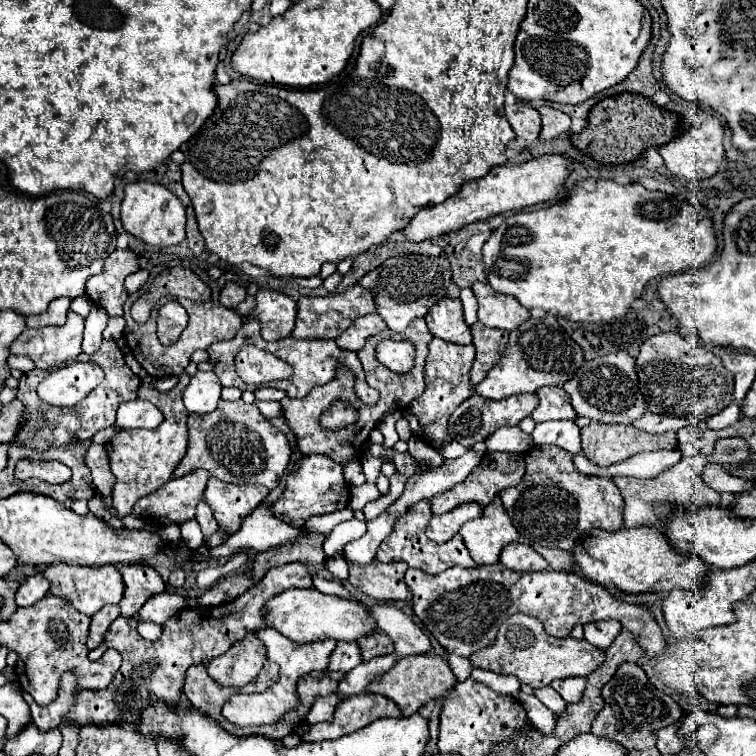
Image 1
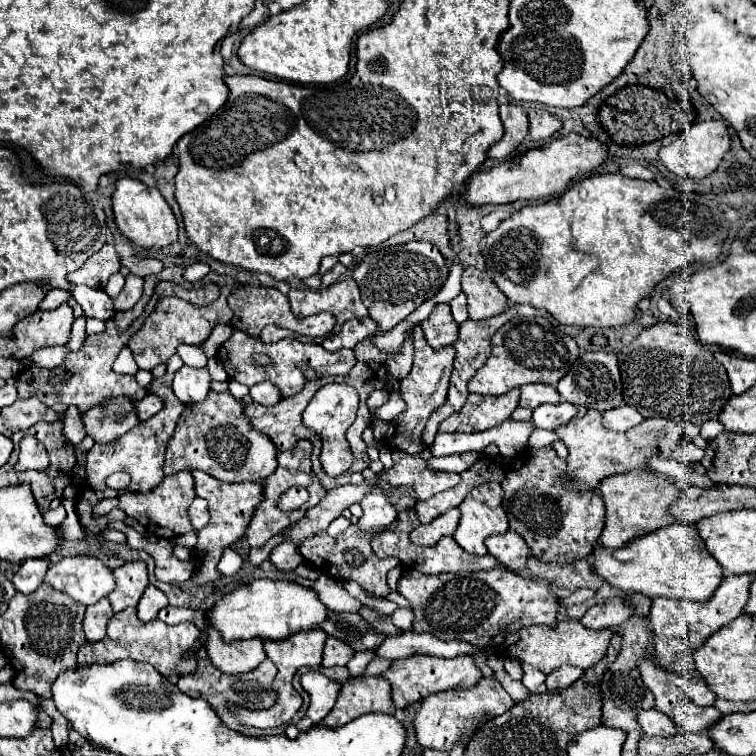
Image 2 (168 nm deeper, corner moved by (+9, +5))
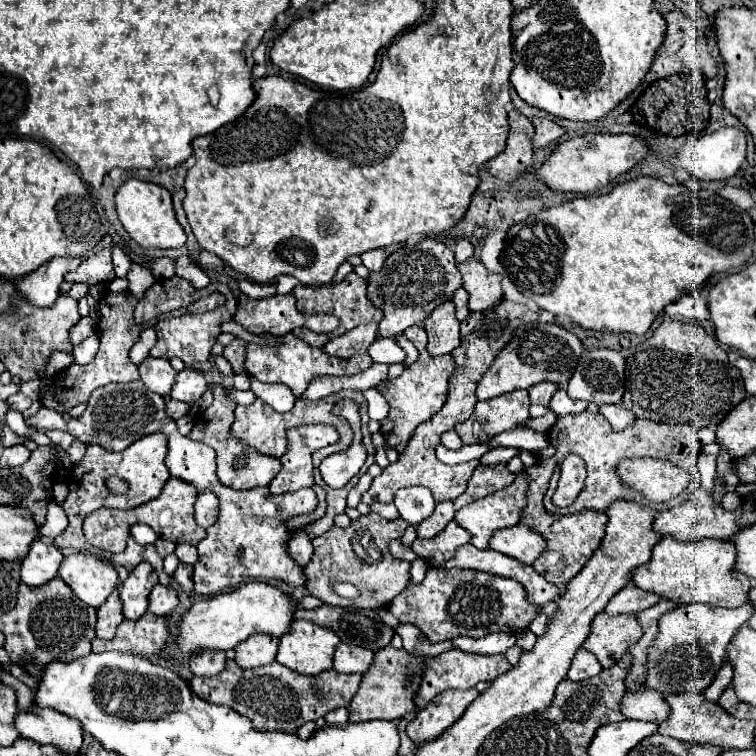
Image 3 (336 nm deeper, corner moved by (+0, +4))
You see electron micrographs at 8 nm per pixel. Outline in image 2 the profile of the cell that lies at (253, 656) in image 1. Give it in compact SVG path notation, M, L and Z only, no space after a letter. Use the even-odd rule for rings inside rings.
M209 627L207 653L211 663L215 663L219 671L231 675L253 671L267 657L261 639L241 639L235 643L223 643L223 639L219 639L219 633L213 627Z

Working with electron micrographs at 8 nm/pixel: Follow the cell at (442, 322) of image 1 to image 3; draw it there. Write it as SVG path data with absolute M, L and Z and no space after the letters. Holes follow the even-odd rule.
M452 300L440 304L440 308L436 308L432 316L428 316L424 328L428 332L428 352L432 356L450 354L460 346L460 322L456 318Z

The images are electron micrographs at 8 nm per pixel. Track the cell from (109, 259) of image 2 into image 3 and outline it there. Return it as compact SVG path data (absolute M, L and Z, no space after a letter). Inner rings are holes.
M104 248L92 254L77 269L65 275L65 280L68 282L84 283L88 286L110 284L114 278L116 274L112 268L112 248Z

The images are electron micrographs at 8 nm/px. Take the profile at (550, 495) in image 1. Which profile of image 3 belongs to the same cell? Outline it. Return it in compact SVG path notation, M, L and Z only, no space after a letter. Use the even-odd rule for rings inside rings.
M538 458L532 468L524 470L524 474L528 476L528 492L526 492L528 504L522 510L520 524L532 528L534 532L544 536L544 540L546 540L546 550L532 564L534 570L538 574L542 574L550 584L562 586L562 584L568 584L584 568L584 564L592 558L592 554L600 546L606 526L608 526L608 516L606 516L606 512L576 512L572 516L548 514L542 500L544 500L548 480L550 480L554 468L556 468L554 458Z

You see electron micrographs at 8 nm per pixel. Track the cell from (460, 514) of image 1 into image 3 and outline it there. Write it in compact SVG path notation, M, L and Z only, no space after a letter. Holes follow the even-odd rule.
M452 520L444 528L444 532L440 532L438 536L428 538L428 540L416 538L412 542L412 550L430 562L431 566L439 567L454 556L458 546L468 544L468 542L470 542L470 534Z

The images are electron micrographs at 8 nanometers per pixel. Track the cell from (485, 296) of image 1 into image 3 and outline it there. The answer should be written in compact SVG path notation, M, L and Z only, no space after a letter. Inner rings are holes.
M476 258L458 264L458 270L462 274L464 288L470 294L468 308L472 312L486 312L488 308L494 308L496 304L500 304L500 300L504 300L504 292L500 286L502 276L488 272Z

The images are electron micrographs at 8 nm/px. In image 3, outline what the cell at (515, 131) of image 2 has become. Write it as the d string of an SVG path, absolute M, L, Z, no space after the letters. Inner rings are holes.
M518 110L508 112L510 134L506 140L506 150L492 160L488 160L490 172L500 180L516 180L532 164L532 136L534 124L530 118Z

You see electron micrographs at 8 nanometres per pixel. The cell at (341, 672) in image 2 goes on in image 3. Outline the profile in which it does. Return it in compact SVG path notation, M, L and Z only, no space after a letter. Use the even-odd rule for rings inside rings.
M226 660L226 668L210 678L194 676L190 680L190 688L196 696L212 704L224 704L246 716L256 730L280 730L288 734L296 734L296 730L312 720L322 718L326 712L348 706L352 696L358 690L362 676L358 674L338 674L336 670L328 670L318 676L302 676L286 666L274 662L256 670L242 670L234 660Z

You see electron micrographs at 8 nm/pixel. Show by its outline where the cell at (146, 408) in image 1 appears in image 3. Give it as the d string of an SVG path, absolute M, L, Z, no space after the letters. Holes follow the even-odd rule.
M166 400L166 412L168 416L172 416L174 420L178 420L180 416L184 416L188 410L188 406L184 402L178 402L178 400Z

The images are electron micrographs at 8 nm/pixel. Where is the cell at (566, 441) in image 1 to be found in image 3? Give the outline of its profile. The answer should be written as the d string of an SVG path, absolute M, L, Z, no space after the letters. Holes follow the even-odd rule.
M562 388L562 390L558 390L558 392L554 394L554 398L552 398L552 402L550 402L548 408L550 408L556 416L580 414L580 412L584 412L584 410L588 408L588 402L584 402L584 400L572 400L572 398L566 394L566 390Z

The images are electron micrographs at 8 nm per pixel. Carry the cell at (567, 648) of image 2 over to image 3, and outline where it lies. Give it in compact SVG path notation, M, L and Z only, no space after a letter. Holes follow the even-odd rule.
M600 612L590 626L590 634L582 648L592 652L600 660L602 668L610 668L620 656L642 636L638 620L634 614L626 616L606 616Z

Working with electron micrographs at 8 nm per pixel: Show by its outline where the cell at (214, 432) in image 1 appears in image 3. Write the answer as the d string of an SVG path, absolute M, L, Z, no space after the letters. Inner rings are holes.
M210 384L210 386L212 386L214 402L206 410L200 410L194 416L194 426L188 436L192 440L200 440L216 450L218 478L224 486L230 486L234 490L250 490L256 486L268 486L272 482L272 478L276 476L276 472L280 472L280 460L272 458L272 456L264 456L232 436L230 428L232 428L232 420L234 420L234 408L238 404L234 400L230 400L228 390L222 384Z

